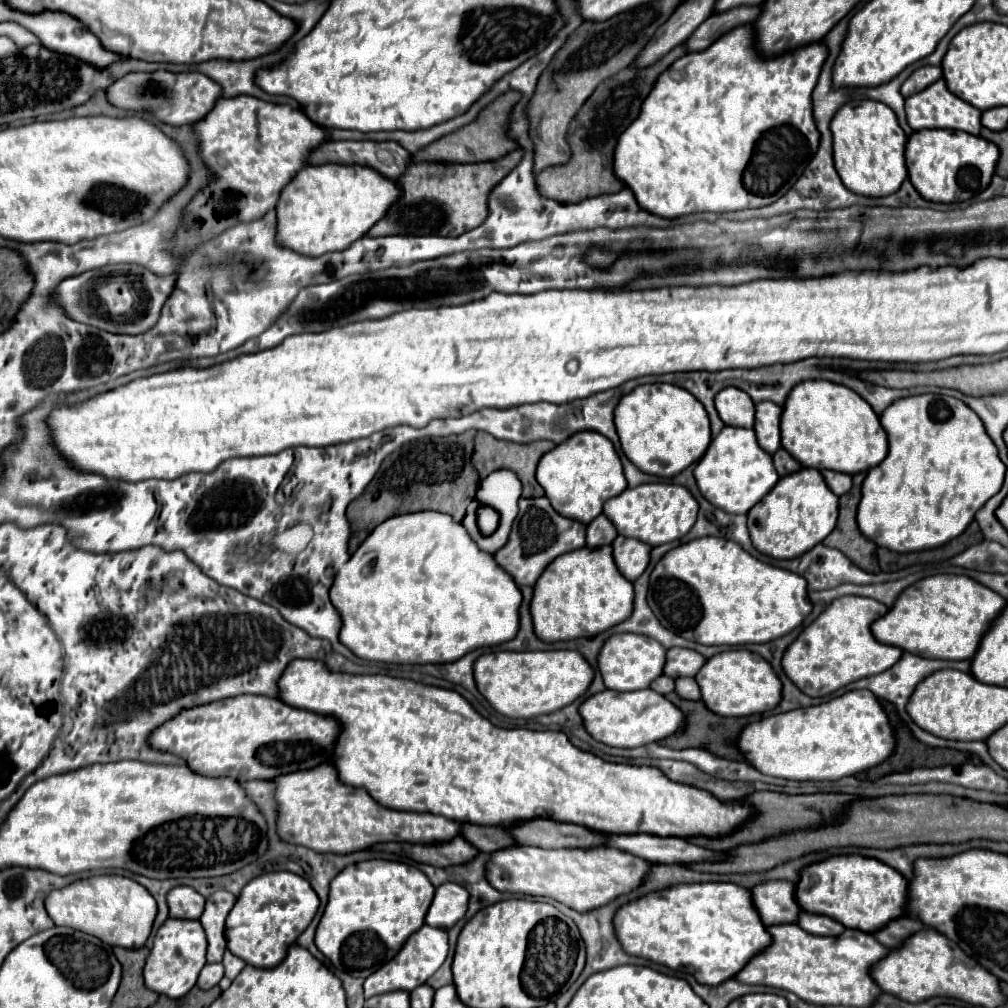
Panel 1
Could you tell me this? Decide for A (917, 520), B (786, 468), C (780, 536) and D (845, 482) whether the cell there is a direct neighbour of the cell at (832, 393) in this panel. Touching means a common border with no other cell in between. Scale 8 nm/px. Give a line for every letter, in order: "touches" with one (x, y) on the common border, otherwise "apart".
A: touches (887, 444)
B: touches (792, 456)
C: touches (812, 467)
D: touches (838, 471)

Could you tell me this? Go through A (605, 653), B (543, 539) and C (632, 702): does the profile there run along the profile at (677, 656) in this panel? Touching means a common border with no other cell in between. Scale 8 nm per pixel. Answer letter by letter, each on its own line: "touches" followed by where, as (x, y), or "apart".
A: touches (664, 660)
B: apart
C: apart

